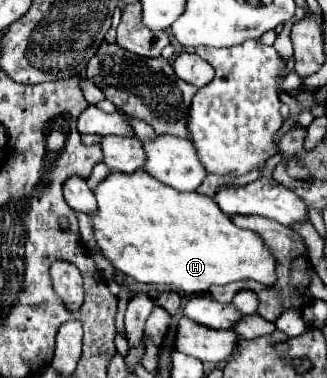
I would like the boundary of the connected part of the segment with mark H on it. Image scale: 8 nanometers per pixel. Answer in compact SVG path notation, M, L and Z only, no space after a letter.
M147 171L137 173L111 173L105 181L99 183L95 191L99 211L91 215L95 227L95 239L101 247L103 257L127 277L139 283L163 285L181 297L205 295L211 287L221 287L241 279L253 279L271 287L277 281L275 259L265 241L247 229L241 229L231 223L231 217L225 215L217 203L199 193L179 193L173 187L153 179Z

